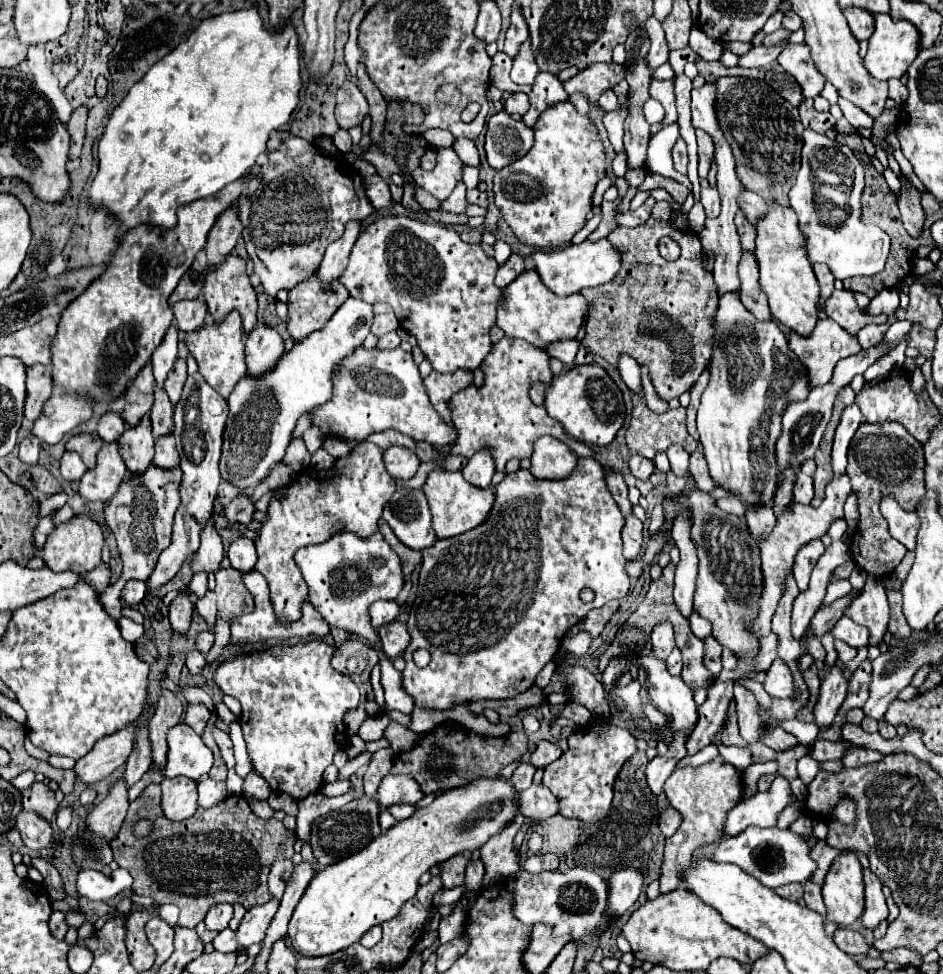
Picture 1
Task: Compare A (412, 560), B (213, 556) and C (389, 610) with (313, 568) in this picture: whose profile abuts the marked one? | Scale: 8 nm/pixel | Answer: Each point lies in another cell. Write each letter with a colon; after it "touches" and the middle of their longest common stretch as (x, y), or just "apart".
A: touches (394, 551)
B: apart
C: touches (370, 606)

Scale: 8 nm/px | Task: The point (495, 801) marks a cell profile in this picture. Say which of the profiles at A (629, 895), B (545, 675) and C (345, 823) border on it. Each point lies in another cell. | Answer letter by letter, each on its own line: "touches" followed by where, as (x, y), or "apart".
A: apart
B: apart
C: touches (354, 852)

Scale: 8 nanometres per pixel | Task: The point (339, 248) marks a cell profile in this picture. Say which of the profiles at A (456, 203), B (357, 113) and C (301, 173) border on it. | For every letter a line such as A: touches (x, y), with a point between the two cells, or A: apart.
A: apart
B: apart
C: touches (335, 239)

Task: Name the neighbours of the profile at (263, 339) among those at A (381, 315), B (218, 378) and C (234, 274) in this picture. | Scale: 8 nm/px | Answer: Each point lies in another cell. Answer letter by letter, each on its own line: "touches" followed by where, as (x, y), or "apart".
A: apart
B: touches (243, 355)
C: touches (254, 328)

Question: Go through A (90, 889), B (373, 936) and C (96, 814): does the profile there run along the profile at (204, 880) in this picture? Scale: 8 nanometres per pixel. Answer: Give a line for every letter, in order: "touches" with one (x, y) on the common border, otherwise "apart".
A: touches (130, 875)
B: apart
C: touches (122, 822)

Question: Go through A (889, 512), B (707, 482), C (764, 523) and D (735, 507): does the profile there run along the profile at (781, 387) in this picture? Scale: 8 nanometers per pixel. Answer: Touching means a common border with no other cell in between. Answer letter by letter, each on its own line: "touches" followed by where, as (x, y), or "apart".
A: apart
B: touches (707, 464)
C: touches (759, 503)
D: touches (739, 498)

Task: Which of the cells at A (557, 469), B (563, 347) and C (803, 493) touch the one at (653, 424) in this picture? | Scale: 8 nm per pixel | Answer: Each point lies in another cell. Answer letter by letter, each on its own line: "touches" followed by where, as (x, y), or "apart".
A: apart
B: apart
C: apart

